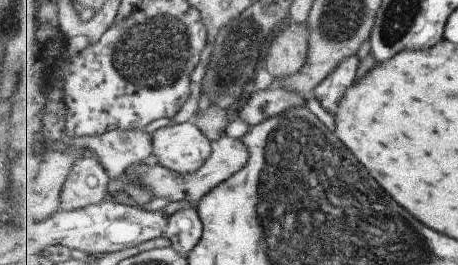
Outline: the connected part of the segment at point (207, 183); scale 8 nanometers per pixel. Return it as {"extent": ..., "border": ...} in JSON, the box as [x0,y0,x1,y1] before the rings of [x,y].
{"extent":[125,136,250,204],"border":[[[224,136],[220,140],[212,142],[212,154],[209,156],[207,163],[199,171],[194,173],[188,172],[188,174],[180,172],[178,174],[178,172],[170,170],[168,166],[164,166],[160,162],[151,163],[153,161],[151,159],[148,162],[145,161],[130,166],[125,177],[132,184],[140,184],[142,190],[152,192],[154,198],[165,198],[168,202],[186,200],[197,204],[211,190],[232,178],[236,172],[240,172],[240,169],[248,164],[248,158],[250,158],[250,150],[248,150],[248,146],[242,140]]]}

